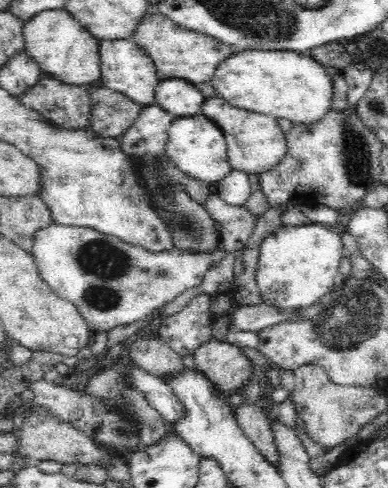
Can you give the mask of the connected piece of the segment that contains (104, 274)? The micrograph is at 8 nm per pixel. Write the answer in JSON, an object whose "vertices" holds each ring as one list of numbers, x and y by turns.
{"vertices":[[54,223,35,233,30,253,37,265,39,276,53,292,57,293,57,296,75,303,89,328,96,333,143,320,149,314,153,314,153,310,160,310,167,302,173,302,185,290,199,286,209,268,221,262,227,251,219,244,215,252,209,255,174,250,173,246,169,250,151,252,145,250,145,247,123,243,113,235,103,235,93,228,70,227]]}

